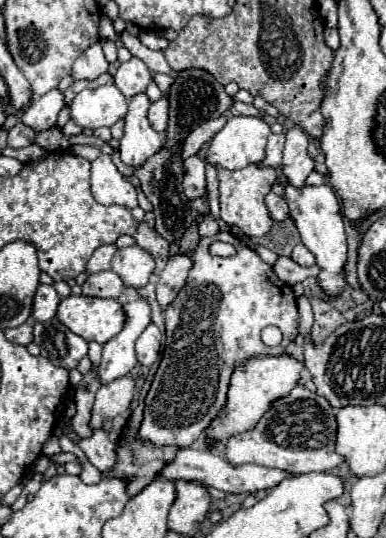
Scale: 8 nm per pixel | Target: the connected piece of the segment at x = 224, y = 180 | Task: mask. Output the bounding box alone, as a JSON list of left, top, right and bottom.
[215,163,277,237]

